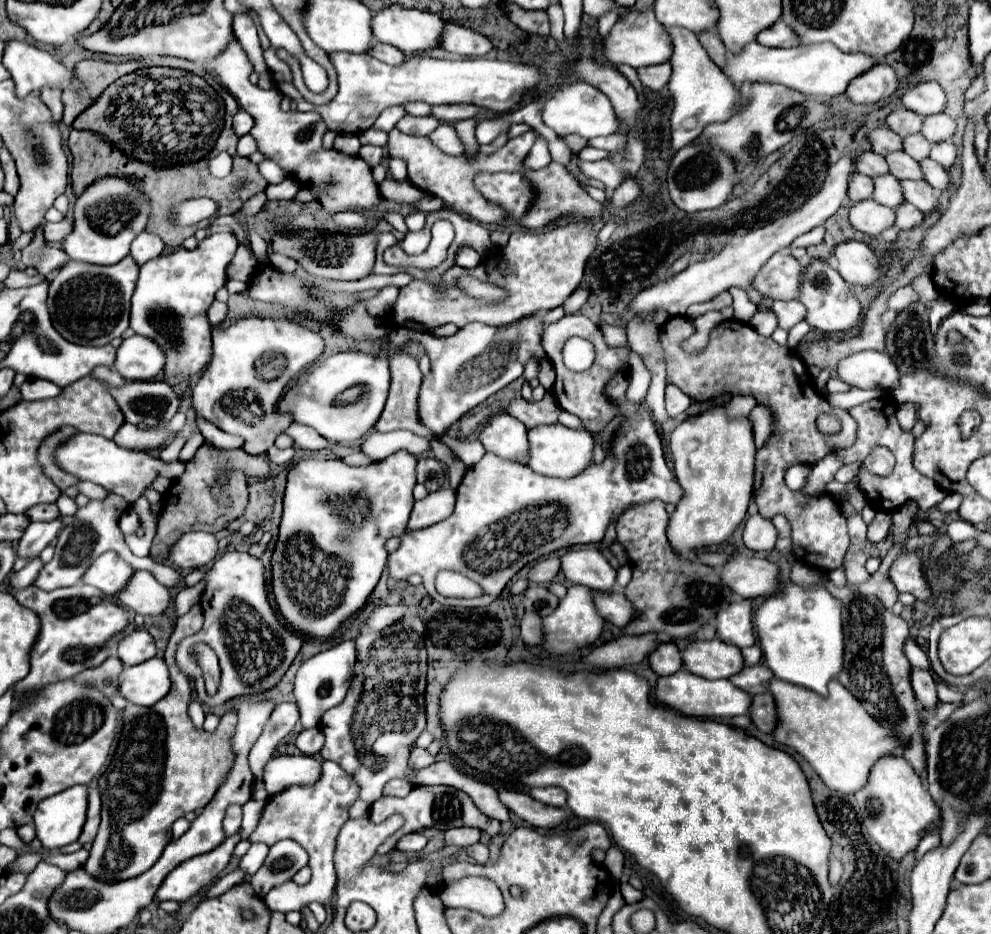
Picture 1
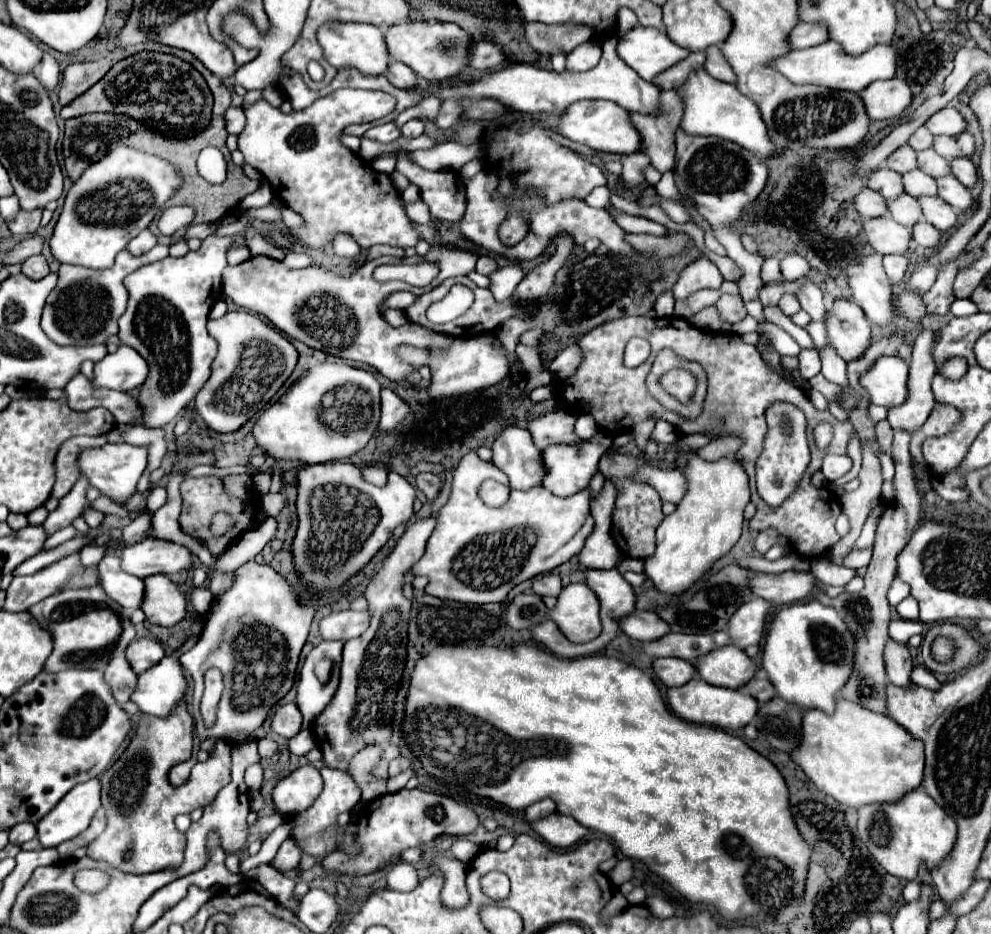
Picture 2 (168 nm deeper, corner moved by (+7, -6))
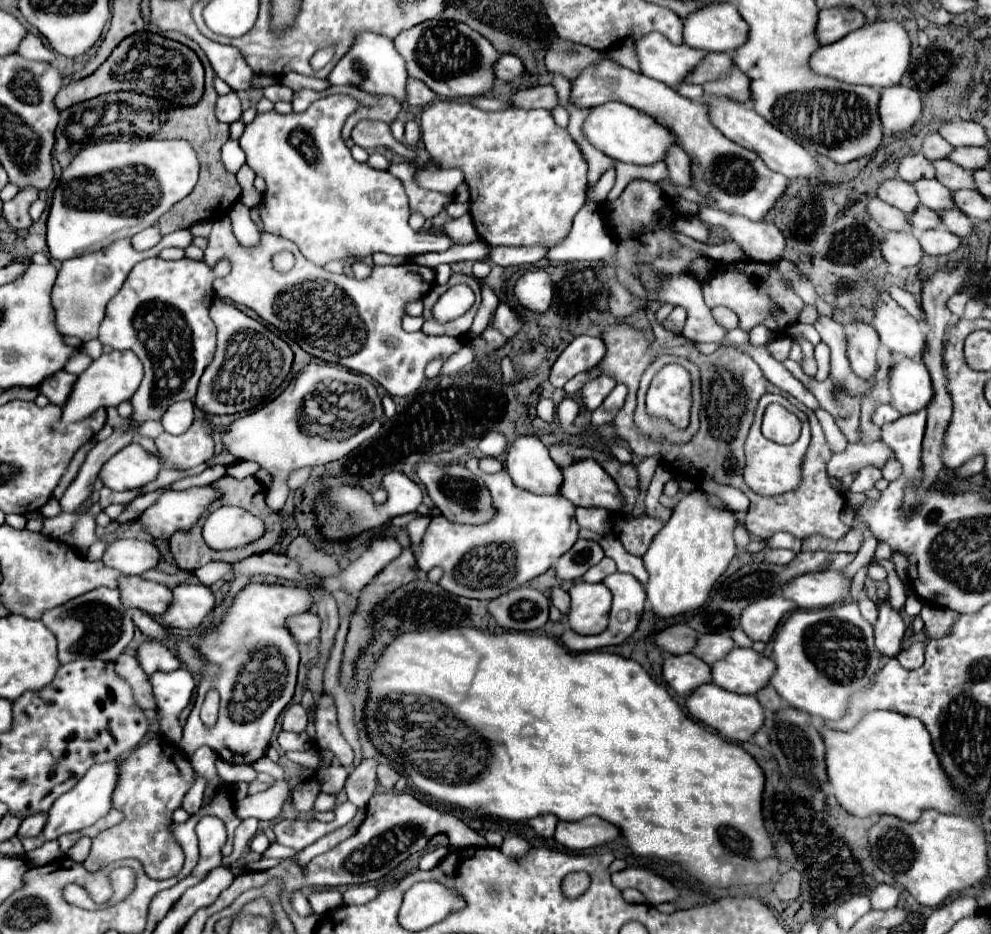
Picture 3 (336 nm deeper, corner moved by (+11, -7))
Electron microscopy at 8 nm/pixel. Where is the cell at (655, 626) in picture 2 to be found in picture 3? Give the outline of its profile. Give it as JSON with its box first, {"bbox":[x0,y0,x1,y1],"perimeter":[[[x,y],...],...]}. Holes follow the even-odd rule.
{"bbox":[653,625,697,655],"perimeter":[[[673,625],[673,627],[667,627],[665,631],[653,635],[653,641],[667,653],[675,653],[675,655],[681,655],[681,653],[689,653],[693,651],[693,647],[697,645],[697,631],[691,629],[689,625]]]}

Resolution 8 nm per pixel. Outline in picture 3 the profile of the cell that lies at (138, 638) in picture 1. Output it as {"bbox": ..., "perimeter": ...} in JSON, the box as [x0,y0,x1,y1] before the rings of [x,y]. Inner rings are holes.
{"bbox":[137,639,181,675],"perimeter":[[[151,639],[139,645],[137,659],[147,675],[153,675],[155,671],[175,671],[181,667],[171,649],[167,649],[163,643],[153,643]]]}

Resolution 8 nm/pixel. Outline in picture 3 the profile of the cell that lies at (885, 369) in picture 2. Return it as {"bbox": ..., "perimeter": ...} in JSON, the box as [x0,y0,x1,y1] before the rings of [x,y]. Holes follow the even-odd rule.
{"bbox":[889,359,933,413],"perimeter":[[[903,359],[889,373],[889,389],[893,395],[891,405],[901,413],[917,413],[927,409],[933,399],[933,385],[927,367],[921,361]]]}

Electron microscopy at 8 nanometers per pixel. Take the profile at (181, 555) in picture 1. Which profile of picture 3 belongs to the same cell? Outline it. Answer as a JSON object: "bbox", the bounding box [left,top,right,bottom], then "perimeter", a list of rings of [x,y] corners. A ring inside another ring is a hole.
{"bbox":[101,539,159,575],"perimeter":[[[117,539],[107,545],[101,561],[107,567],[123,571],[125,575],[141,575],[153,569],[159,561],[159,551],[155,545],[137,539]]]}

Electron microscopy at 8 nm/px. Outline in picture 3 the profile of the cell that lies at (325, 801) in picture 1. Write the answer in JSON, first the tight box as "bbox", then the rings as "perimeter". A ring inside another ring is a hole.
{"bbox":[317,765,349,793],"perimeter":[[[331,765],[317,773],[317,781],[321,785],[321,791],[325,793],[339,793],[347,777],[349,777],[349,771],[343,765]]]}

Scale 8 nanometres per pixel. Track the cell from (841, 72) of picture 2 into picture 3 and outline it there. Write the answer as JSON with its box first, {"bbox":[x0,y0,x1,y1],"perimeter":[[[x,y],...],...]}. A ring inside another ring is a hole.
{"bbox":[811,19,911,87],"perimeter":[[[879,19],[877,23],[857,29],[845,35],[841,41],[821,47],[813,59],[811,67],[819,75],[829,75],[841,79],[843,83],[871,85],[871,87],[893,87],[899,85],[903,73],[909,67],[911,39],[905,27],[893,19]]]}

